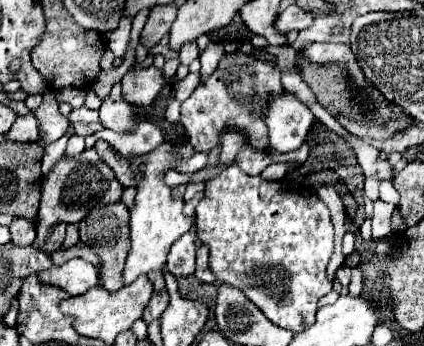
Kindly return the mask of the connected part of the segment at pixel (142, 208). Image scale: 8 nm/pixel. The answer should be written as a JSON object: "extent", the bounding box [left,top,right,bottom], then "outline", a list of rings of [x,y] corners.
{"extent":[123,143,193,285],"outline":[[[163,143],[153,153],[147,153],[143,157],[131,157],[131,165],[143,169],[143,179],[137,183],[135,205],[129,209],[129,213],[131,213],[131,221],[129,221],[131,223],[131,249],[129,249],[125,269],[123,269],[125,285],[133,283],[139,275],[149,275],[153,271],[161,271],[173,241],[177,241],[193,225],[193,221],[183,215],[183,199],[181,201],[173,199],[171,187],[163,183],[163,175],[171,169],[169,151],[171,151],[171,147],[167,143]]]}

